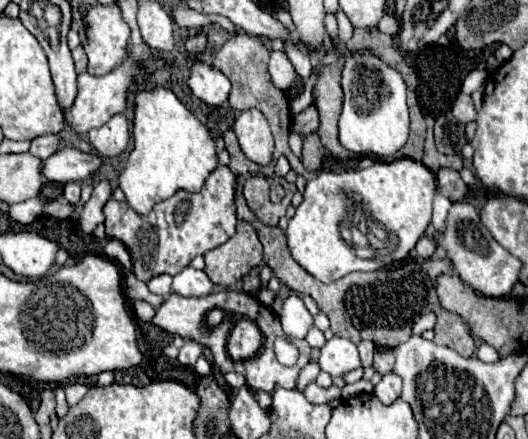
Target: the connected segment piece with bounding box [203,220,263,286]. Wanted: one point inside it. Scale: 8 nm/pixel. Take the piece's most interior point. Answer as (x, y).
(226, 264)

